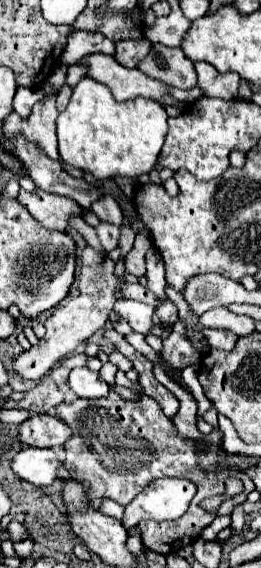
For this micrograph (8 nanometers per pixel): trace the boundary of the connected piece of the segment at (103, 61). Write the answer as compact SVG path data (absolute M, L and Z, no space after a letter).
M91 54L91 56L87 56L87 64L89 64L89 78L109 86L115 100L119 100L119 102L133 100L139 96L151 98L151 100L171 96L169 84L155 80L155 78L139 72L137 68L125 68L113 56Z

